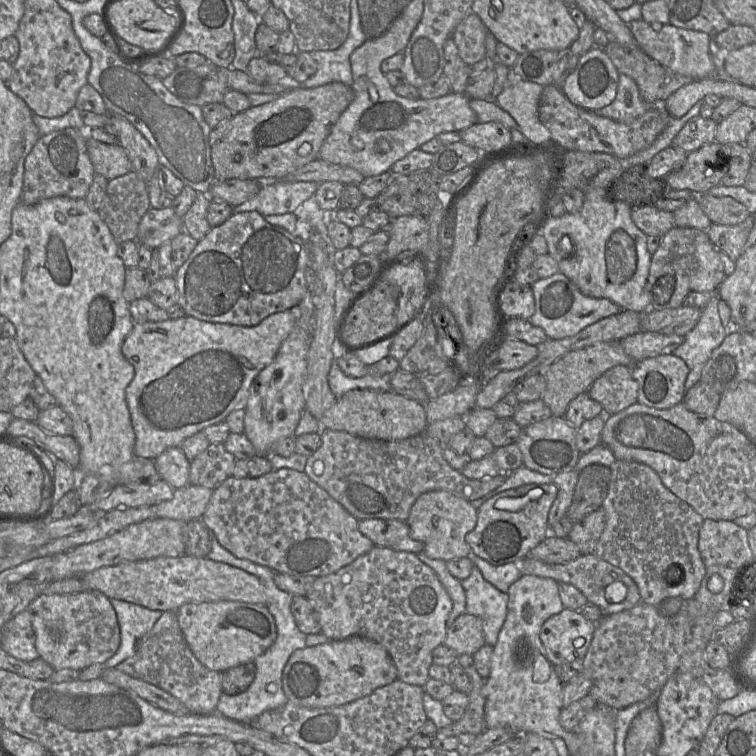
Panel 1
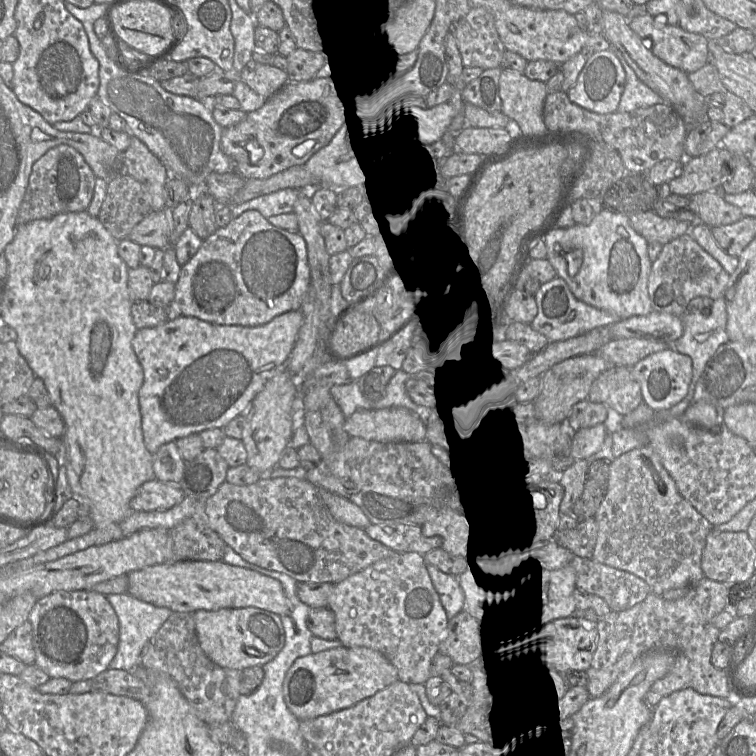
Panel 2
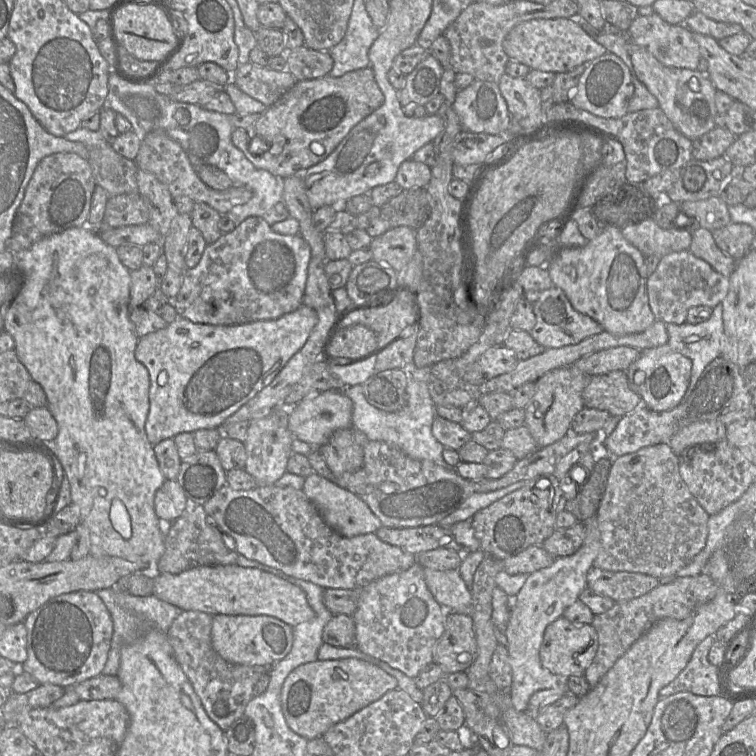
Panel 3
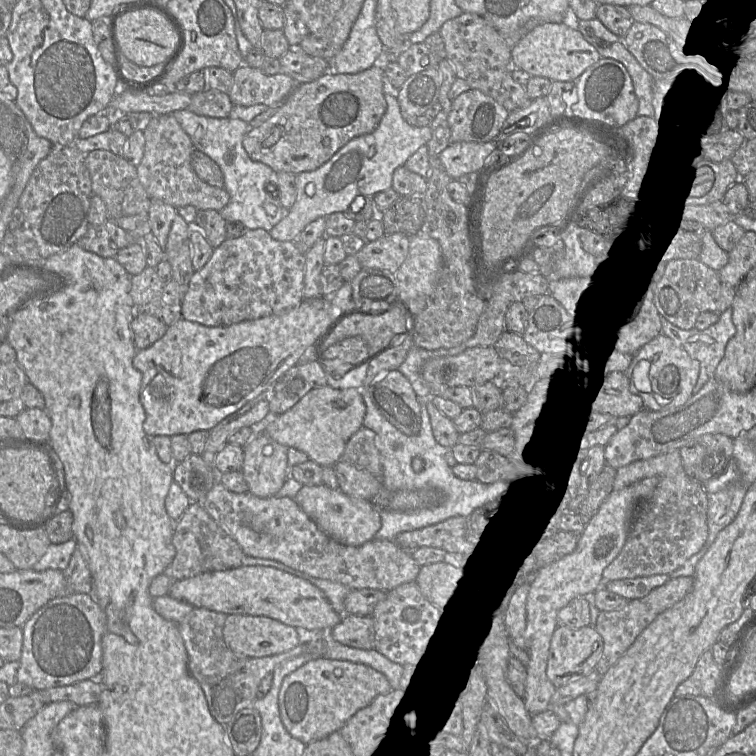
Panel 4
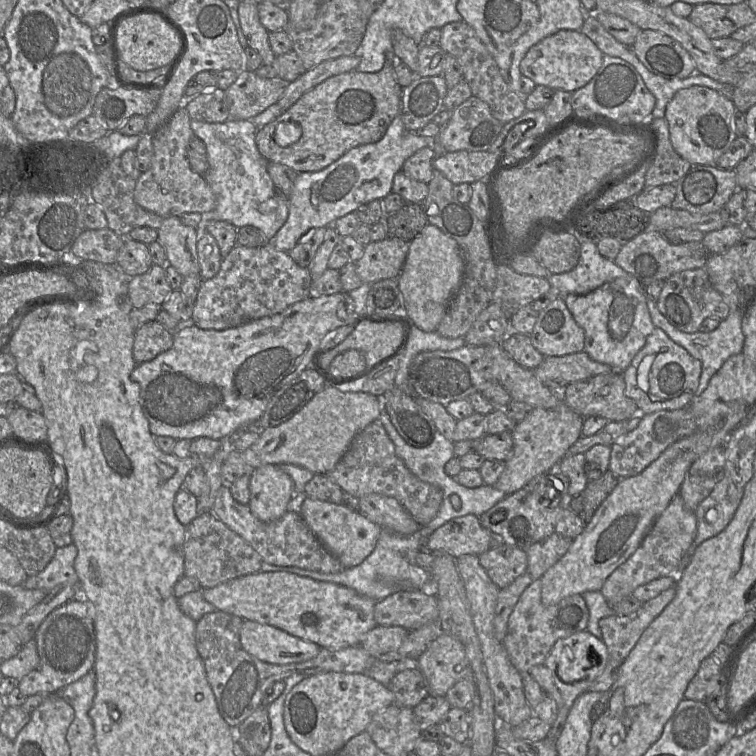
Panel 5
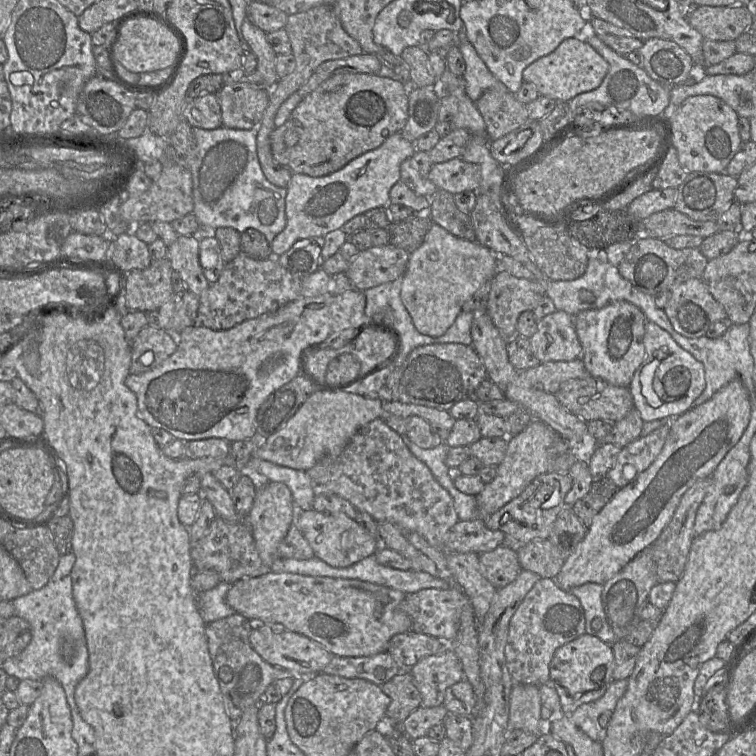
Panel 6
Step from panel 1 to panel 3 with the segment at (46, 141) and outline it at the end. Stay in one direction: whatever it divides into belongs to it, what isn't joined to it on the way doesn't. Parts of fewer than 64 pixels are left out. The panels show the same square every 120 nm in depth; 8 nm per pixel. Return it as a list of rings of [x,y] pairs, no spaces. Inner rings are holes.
[[[71,152],[56,153],[37,165],[16,212],[7,249],[19,253],[44,237],[73,227],[87,226],[96,182],[87,159]]]

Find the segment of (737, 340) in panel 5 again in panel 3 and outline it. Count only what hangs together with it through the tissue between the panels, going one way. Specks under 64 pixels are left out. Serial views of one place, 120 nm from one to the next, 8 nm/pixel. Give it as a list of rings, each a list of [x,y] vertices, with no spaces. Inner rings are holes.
[[[722,303],[712,308],[710,318],[698,324],[666,323],[668,345],[692,361],[689,386],[681,400],[685,402],[705,367],[721,356],[723,327]]]

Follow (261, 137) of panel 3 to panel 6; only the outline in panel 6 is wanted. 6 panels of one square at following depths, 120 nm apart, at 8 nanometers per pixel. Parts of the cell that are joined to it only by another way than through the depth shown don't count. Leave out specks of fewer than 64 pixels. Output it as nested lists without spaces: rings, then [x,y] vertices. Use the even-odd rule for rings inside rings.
[[[341,73],[328,78],[306,95],[289,119],[271,134],[274,160],[292,173],[322,177],[343,168],[354,158],[374,150],[393,134],[403,130],[408,120],[408,93],[403,82],[377,74]]]

